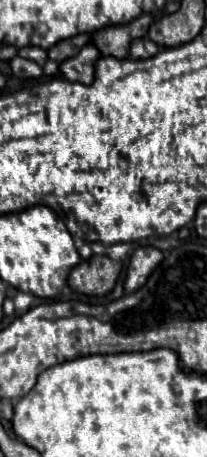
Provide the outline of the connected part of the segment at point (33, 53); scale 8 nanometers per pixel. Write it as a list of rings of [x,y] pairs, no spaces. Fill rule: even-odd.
[[[28,46],[19,49],[18,55],[23,58],[35,61],[40,66],[43,66],[48,59],[47,51],[43,50],[40,47]]]

